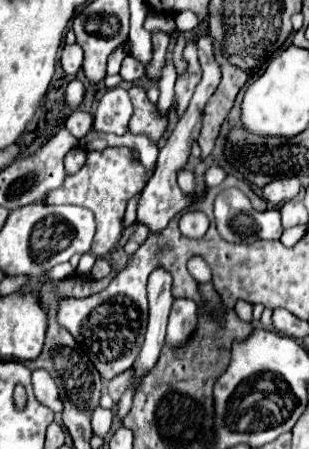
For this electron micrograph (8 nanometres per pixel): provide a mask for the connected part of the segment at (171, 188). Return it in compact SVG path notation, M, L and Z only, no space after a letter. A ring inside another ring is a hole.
M205 35L205 37L199 37L199 61L201 61L201 69L203 69L203 79L201 83L197 85L197 91L187 107L187 111L183 113L183 117L179 119L177 127L173 129L173 133L169 135L165 147L159 151L159 159L157 159L157 167L155 167L155 173L153 177L147 181L145 189L143 189L143 195L139 199L139 207L137 207L137 219L139 223L143 223L151 233L161 233L167 223L171 221L171 217L175 217L179 211L187 209L191 205L191 201L181 193L179 185L177 185L177 173L187 165L187 159L191 155L191 147L193 143L197 141L199 137L199 131L201 131L201 115L203 115L203 109L209 101L209 97L215 93L219 81L221 81L221 73L219 73L219 63L215 61L215 53L213 53L213 41Z

